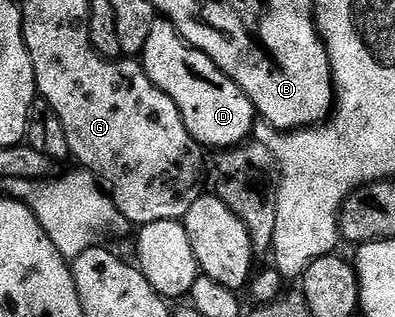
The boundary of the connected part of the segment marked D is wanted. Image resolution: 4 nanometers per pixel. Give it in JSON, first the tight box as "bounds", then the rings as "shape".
{"bounds":[141,21,253,149],"shape":[[[159,21],[154,24],[145,41],[141,52],[141,69],[147,75],[147,80],[173,101],[177,105],[179,115],[183,118],[183,124],[187,130],[188,136],[195,139],[203,147],[215,147],[214,149],[235,149],[240,146],[239,143],[251,131],[251,115],[253,119],[253,104],[234,83],[222,81],[218,83],[215,79],[210,79],[207,75],[202,75],[195,66],[201,60],[200,52],[190,48],[179,37],[178,31],[166,22]]]}

